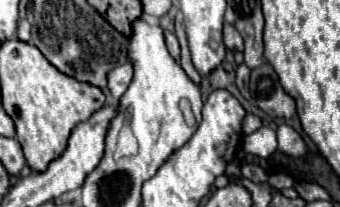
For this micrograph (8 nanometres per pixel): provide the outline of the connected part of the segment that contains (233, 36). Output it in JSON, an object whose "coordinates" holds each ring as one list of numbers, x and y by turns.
{"coordinates":[[224,25,224,45,226,45,230,51,242,51,242,49,244,49,242,37,240,37,240,33,234,29,234,25]]}

